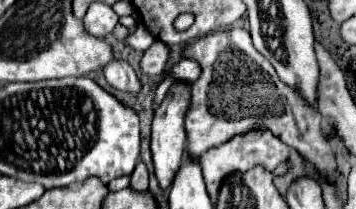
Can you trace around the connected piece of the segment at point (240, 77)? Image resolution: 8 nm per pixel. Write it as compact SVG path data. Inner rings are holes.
M244 28L218 30L198 38L182 50L182 58L196 60L202 74L190 84L190 106L184 118L186 152L198 158L212 146L228 142L236 134L266 128L284 144L296 148L318 172L320 178L336 182L336 158L332 144L322 136L320 114L300 94L278 80L272 64L254 48Z

